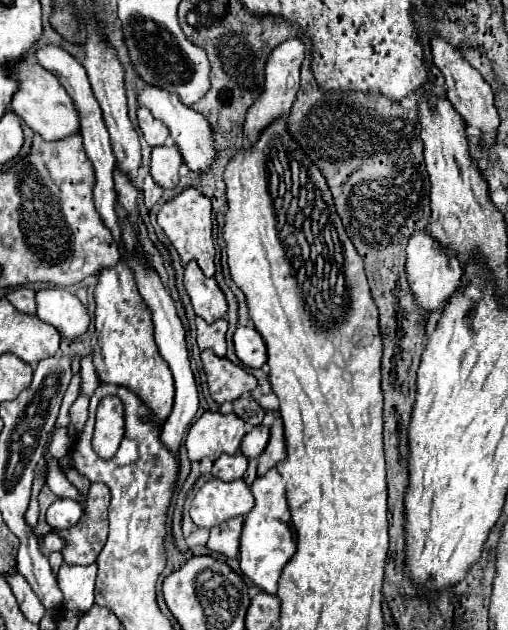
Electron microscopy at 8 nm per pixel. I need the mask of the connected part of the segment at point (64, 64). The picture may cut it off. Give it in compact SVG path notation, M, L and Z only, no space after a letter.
M43 45L35 51L35 57L37 57L37 63L41 67L45 67L49 73L55 73L55 77L59 79L59 83L65 87L67 93L71 93L71 99L75 103L75 109L79 113L79 125L81 125L81 137L83 137L83 145L85 145L85 153L87 157L91 159L93 167L95 167L95 177L97 177L97 185L95 185L95 207L99 209L99 215L103 217L105 225L111 229L115 241L119 243L119 249L121 253L123 247L121 247L121 229L119 229L119 219L115 217L115 201L117 201L117 193L113 189L113 167L115 167L115 155L113 155L113 147L111 147L111 141L109 141L109 131L105 127L105 121L103 121L103 113L101 113L101 107L99 103L95 101L95 95L93 95L93 89L89 85L89 79L87 79L87 71L85 67L75 59L71 57L63 47L57 47L57 45Z

